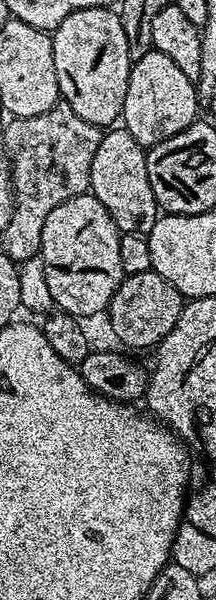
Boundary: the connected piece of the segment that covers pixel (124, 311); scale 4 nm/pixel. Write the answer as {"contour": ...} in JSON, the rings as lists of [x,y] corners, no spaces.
{"contour":[[[154,271],[144,274],[132,274],[123,279],[116,290],[108,309],[110,328],[114,336],[122,344],[130,348],[150,348],[161,344],[162,339],[176,326],[182,313],[184,298],[160,274]]]}

